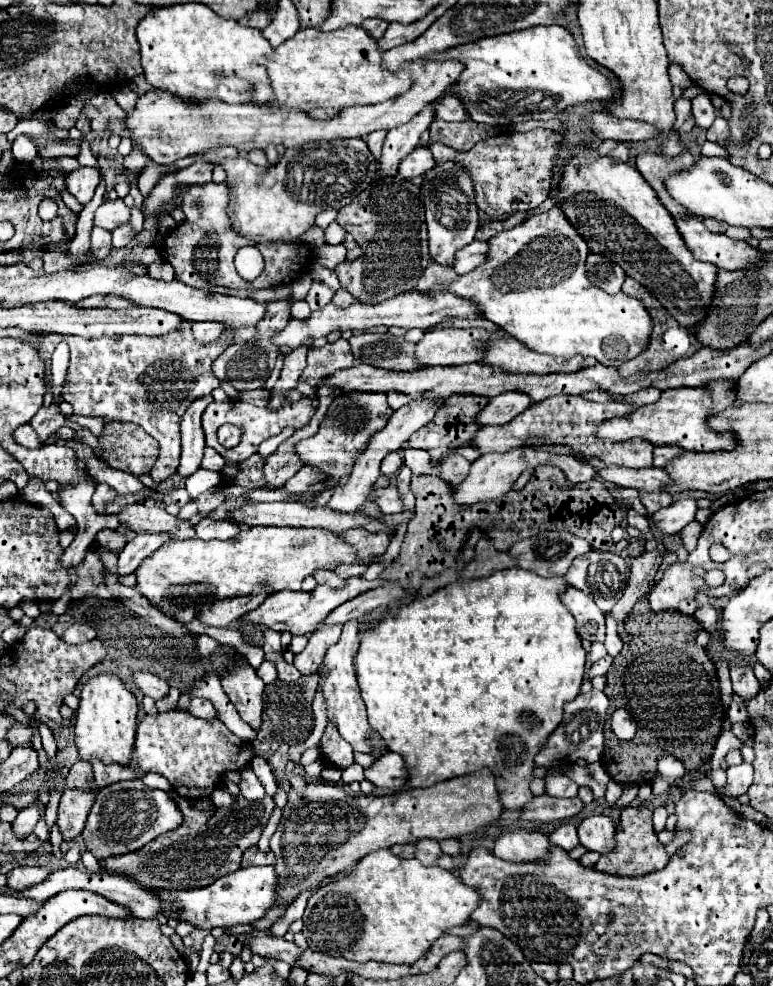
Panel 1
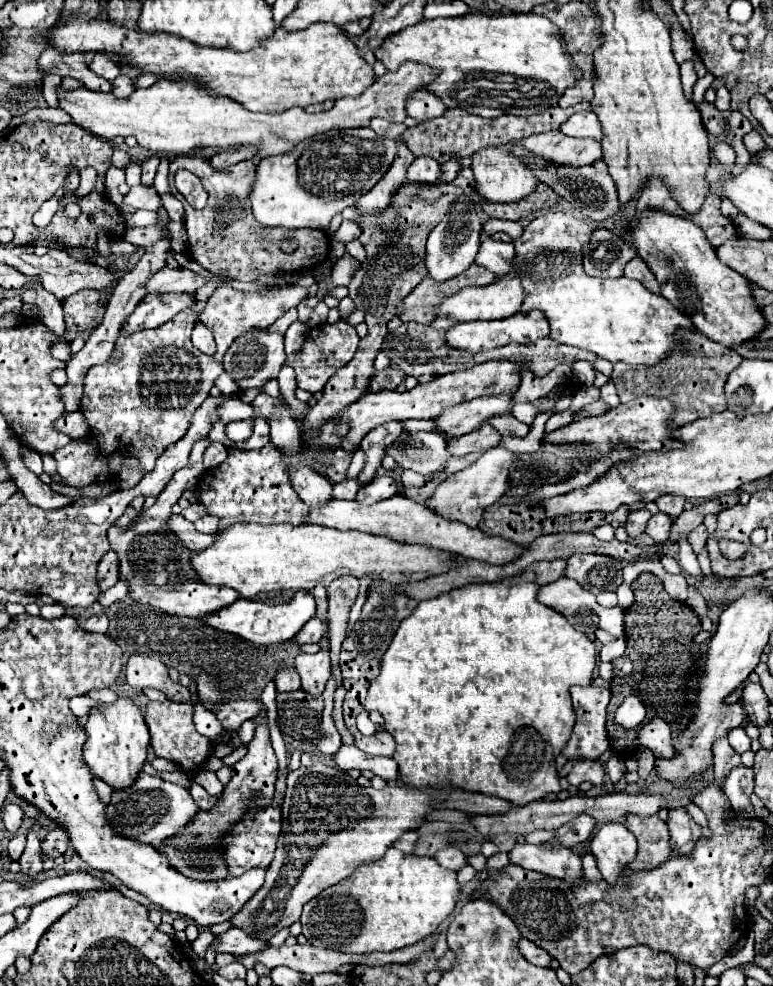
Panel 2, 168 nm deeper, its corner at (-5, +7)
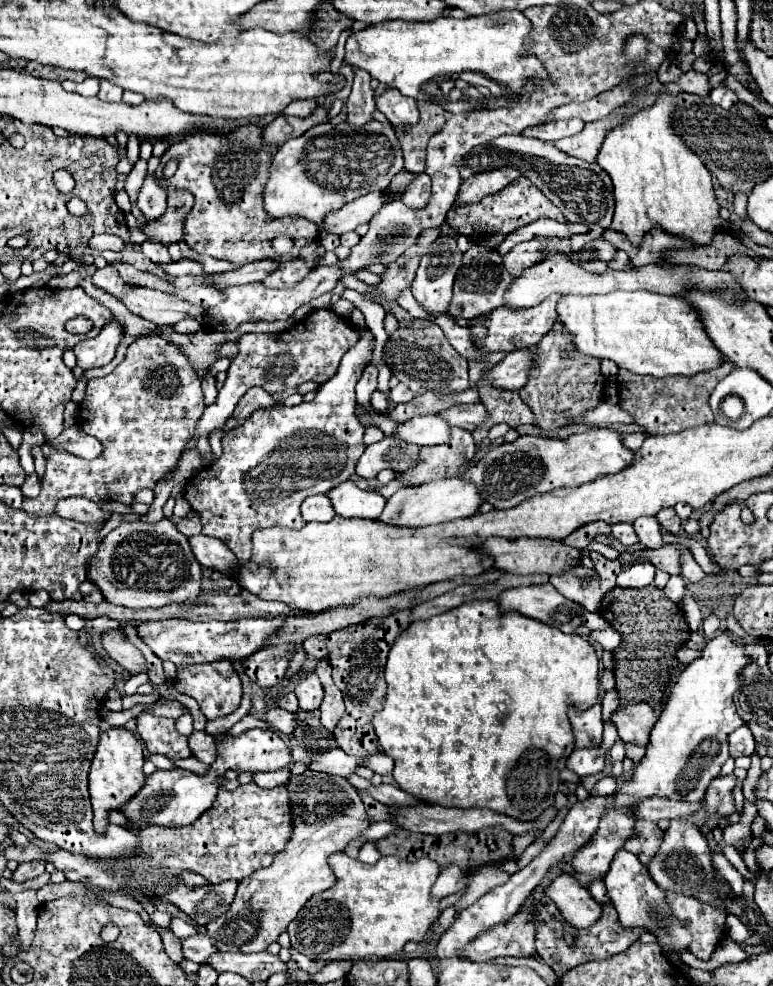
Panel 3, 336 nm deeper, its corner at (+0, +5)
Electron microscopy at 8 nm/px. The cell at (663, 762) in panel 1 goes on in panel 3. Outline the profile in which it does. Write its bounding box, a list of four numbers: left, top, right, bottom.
[612,703,656,745]

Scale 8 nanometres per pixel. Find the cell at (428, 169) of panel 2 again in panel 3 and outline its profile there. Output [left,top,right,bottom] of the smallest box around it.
[402,173,430,209]

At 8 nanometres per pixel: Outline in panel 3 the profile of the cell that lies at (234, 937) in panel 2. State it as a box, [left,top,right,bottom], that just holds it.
[180,933,216,963]

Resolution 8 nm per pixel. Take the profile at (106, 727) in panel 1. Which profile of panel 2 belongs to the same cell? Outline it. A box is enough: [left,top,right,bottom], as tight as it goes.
[83,697,149,789]

